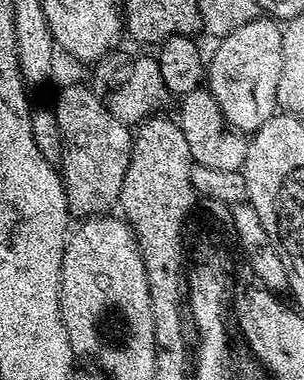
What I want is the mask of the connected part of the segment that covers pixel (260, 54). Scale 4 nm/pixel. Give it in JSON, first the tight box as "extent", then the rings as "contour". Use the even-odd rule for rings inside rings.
{"extent":[207,16,282,136],"contour":[[[259,16],[253,22],[243,24],[235,32],[220,39],[213,50],[213,55],[207,58],[207,91],[213,98],[218,110],[224,118],[227,127],[234,131],[245,133],[245,136],[256,132],[266,120],[272,118],[278,109],[277,81],[281,71],[281,35],[282,27],[268,16]]]}

